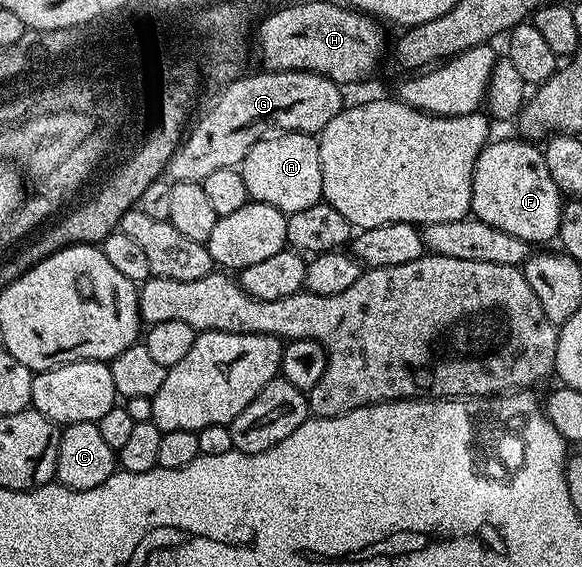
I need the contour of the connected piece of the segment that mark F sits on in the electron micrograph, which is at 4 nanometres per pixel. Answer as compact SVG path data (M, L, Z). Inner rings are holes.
M502 138L487 142L472 172L470 208L473 217L508 232L508 236L520 236L520 240L531 244L553 243L558 237L564 195L552 180L552 172L548 172L542 150L534 147L537 145L533 141L525 141Z

